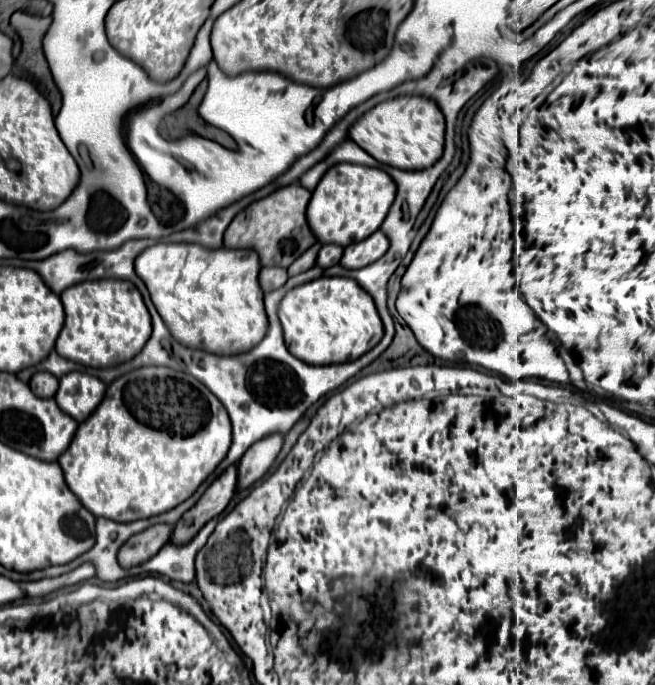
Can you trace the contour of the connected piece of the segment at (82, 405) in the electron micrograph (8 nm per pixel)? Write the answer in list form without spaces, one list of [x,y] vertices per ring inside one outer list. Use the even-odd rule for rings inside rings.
[[[69,373],[59,379],[59,391],[55,395],[61,411],[77,419],[77,423],[85,421],[101,403],[105,395],[105,383],[87,373]]]

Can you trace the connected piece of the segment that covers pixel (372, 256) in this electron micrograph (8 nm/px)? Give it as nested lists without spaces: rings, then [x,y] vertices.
[[[375,231],[371,237],[345,247],[341,265],[345,269],[367,267],[367,265],[375,263],[377,259],[381,259],[387,253],[387,249],[389,249],[389,239],[385,237],[383,231]]]

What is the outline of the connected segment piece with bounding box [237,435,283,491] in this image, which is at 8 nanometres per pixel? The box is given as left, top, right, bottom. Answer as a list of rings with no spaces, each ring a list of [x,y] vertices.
[[[269,435],[267,439],[261,439],[257,443],[253,443],[245,455],[239,459],[237,465],[237,491],[251,487],[257,479],[261,479],[271,463],[275,461],[279,449],[283,443],[283,435]]]

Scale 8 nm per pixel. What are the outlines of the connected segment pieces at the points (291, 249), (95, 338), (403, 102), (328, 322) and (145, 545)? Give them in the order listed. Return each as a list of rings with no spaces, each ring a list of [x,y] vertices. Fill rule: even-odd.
[[[299,183],[285,185],[275,193],[251,203],[247,207],[247,227],[239,227],[239,213],[225,231],[227,249],[255,249],[261,257],[263,267],[289,267],[297,257],[301,257],[313,243],[315,237],[307,225],[305,209],[311,199],[311,193]]]
[[[101,279],[77,283],[61,293],[61,301],[65,307],[65,325],[57,337],[55,351],[65,359],[87,367],[115,367],[133,359],[133,355],[137,355],[137,351],[141,351],[141,347],[151,337],[151,315],[143,303],[141,293],[131,281]]]
[[[407,95],[375,105],[351,129],[349,137],[379,163],[397,169],[427,169],[443,155],[445,119],[433,99]]]
[[[319,277],[291,289],[279,305],[279,319],[287,349],[309,365],[333,365],[359,359],[383,337],[383,323],[373,299],[357,281],[347,277]]]
[[[153,525],[133,537],[119,549],[117,561],[121,567],[135,567],[151,559],[167,541],[171,535],[173,525]]]

